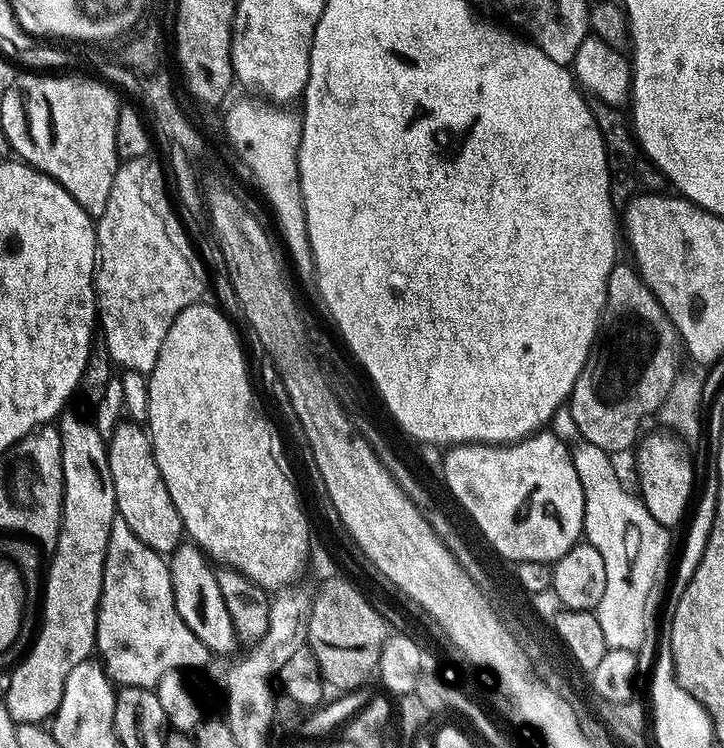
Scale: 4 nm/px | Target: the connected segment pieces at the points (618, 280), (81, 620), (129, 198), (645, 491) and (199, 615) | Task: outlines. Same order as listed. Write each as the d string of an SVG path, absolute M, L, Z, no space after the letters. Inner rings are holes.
M617 262L610 270L608 301L602 317L604 329L597 335L593 350L588 356L582 374L576 379L576 385L570 397L570 407L577 433L583 439L589 440L591 444L610 454L624 452L628 447L631 449L637 443L641 435L640 423L651 412L652 415L659 413L662 402L666 394L670 394L670 386L674 386L678 375L676 328L662 310L658 298L640 277L639 271L631 263L628 264Z
M68 410L59 417L58 427L60 437L62 438L62 474L64 475L64 501L62 502L62 518L60 519L60 533L58 534L58 542L54 551L51 553L50 559L46 564L46 579L42 584L42 619L38 624L38 631L27 650L26 655L11 669L12 677L8 680L8 689L2 693L2 699L5 702L6 710L14 724L39 724L51 721L55 716L58 706L62 702L62 690L66 686L66 678L70 674L70 670L74 670L74 666L78 666L83 660L89 659L93 655L96 646L96 612L100 608L100 592L102 591L102 582L104 581L104 563L106 562L106 546L110 538L110 526L114 522L114 518L118 515L116 510L116 495L114 494L114 478L110 478L110 462L108 461L108 445L106 438L96 429L95 424L86 415L79 416L78 413Z
M149 154L126 160L117 167L106 210L95 221L98 267L94 283L98 324L102 332L104 328L102 342L108 347L113 365L145 374L154 370L158 350L162 350L162 342L166 342L166 330L173 318L186 306L197 303L204 292L203 286L196 284L193 293L168 296L172 288L176 292L183 290L188 260L168 233L167 220L173 201L169 185L168 188L164 185L165 165L160 165L154 157ZM135 272L148 272L144 276L144 288L156 296L128 296L128 276Z
M668 430L652 432L639 441L636 452L636 476L640 479L638 495L643 500L646 510L663 528L675 529L674 526L685 516L690 508L692 496L692 456L689 445L679 436Z
M182 542L170 553L167 561L174 602L182 622L186 622L190 630L194 630L196 637L208 647L209 653L232 652L238 648L234 624L230 622L226 602L222 602L222 590L218 590L217 569L204 555L203 550L191 542Z

